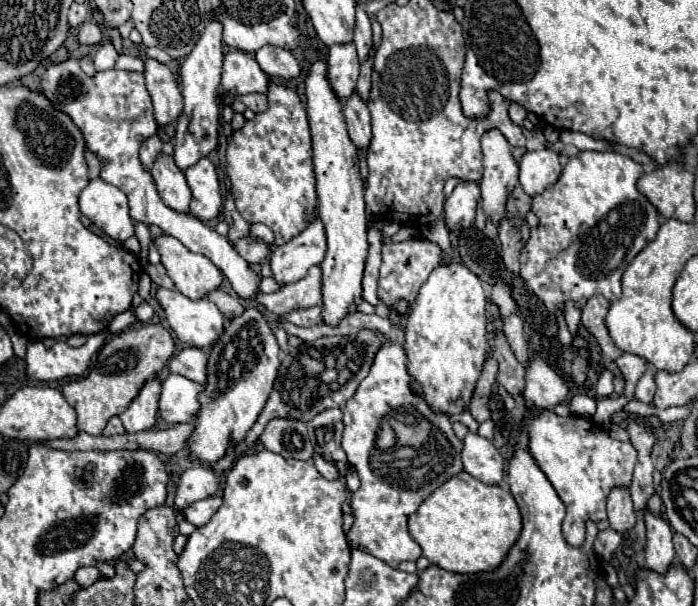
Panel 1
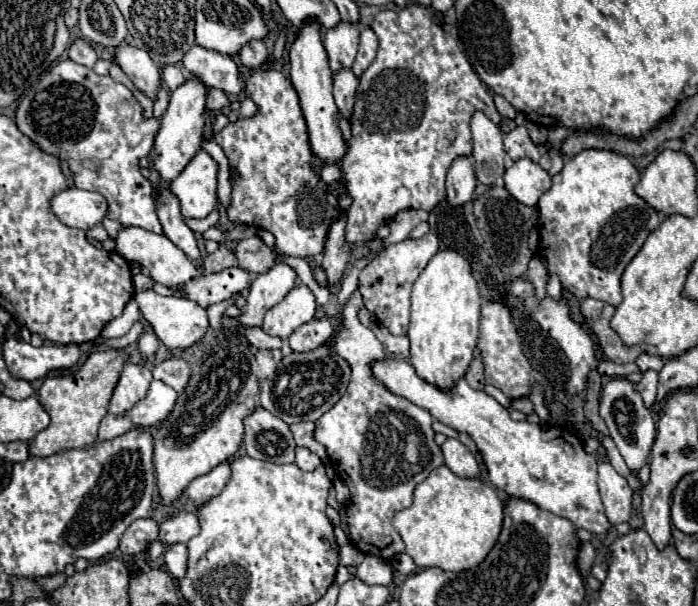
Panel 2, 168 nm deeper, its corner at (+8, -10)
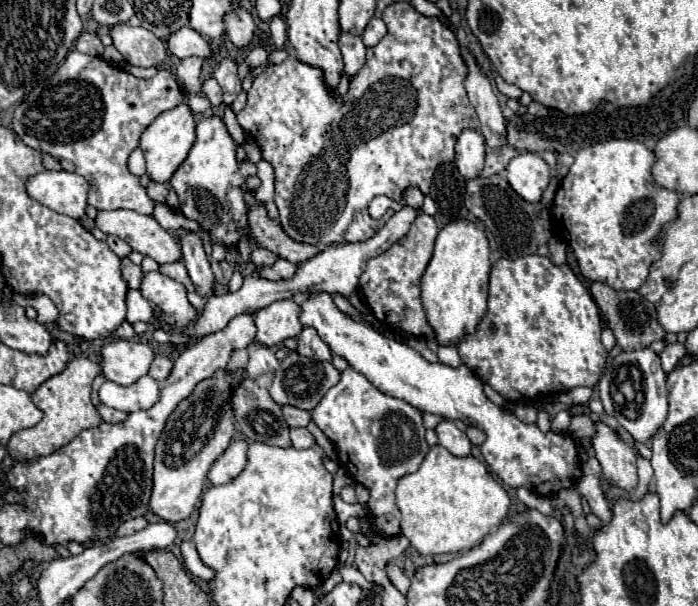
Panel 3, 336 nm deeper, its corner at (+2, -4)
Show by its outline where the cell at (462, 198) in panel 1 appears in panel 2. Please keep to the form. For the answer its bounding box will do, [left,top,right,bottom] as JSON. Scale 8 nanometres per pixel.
[447,158,477,206]

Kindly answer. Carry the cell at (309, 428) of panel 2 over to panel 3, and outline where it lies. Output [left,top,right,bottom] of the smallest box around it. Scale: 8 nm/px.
[281,406,311,426]

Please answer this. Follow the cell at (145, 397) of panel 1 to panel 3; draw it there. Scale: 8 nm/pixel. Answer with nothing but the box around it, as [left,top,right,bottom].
[101,338,153,384]

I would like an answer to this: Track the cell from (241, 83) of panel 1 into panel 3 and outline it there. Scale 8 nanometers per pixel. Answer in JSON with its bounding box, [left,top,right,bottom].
[167,26,215,58]

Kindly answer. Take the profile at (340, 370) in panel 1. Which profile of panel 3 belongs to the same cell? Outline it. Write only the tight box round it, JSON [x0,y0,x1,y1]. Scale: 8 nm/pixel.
[269,352,339,412]

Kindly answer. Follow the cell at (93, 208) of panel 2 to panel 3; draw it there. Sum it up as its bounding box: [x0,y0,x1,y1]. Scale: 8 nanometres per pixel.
[25,170,87,218]

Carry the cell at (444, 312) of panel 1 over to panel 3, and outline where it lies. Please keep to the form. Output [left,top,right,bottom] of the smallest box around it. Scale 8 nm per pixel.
[421,220,489,346]

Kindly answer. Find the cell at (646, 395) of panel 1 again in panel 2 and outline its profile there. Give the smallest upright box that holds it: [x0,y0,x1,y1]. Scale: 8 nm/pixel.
[637,370,657,408]

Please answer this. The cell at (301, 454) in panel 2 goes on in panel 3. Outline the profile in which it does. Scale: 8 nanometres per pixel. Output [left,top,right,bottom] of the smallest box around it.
[289,428,315,448]

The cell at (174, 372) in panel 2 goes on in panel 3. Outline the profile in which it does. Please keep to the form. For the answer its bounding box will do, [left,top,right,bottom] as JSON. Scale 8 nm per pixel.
[149,356,173,382]

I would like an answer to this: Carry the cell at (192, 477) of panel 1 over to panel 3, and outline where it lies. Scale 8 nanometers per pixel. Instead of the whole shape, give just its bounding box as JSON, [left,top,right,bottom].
[209,440,247,484]

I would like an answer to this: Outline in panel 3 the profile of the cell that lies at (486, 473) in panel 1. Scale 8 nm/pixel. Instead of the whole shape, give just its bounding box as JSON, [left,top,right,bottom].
[435,420,471,456]

